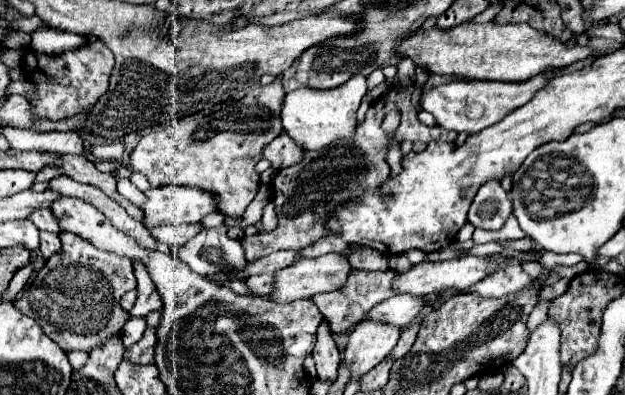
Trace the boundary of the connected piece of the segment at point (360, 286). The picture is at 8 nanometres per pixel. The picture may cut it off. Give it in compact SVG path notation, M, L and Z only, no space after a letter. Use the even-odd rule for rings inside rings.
M354 269L348 275L348 281L344 283L344 287L330 291L330 293L320 293L314 295L312 301L314 305L320 309L324 321L328 321L332 333L344 333L350 327L354 327L360 321L360 315L364 315L364 311L370 311L376 303L382 303L384 299L392 297L392 279L396 277L396 271L360 271Z

